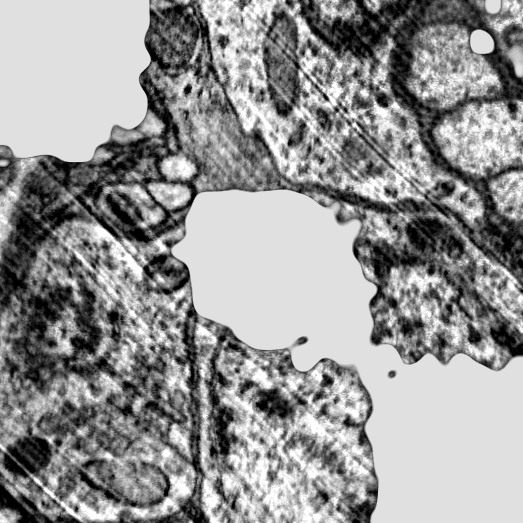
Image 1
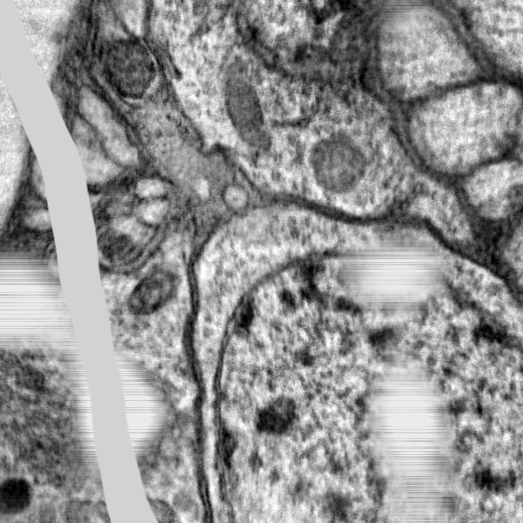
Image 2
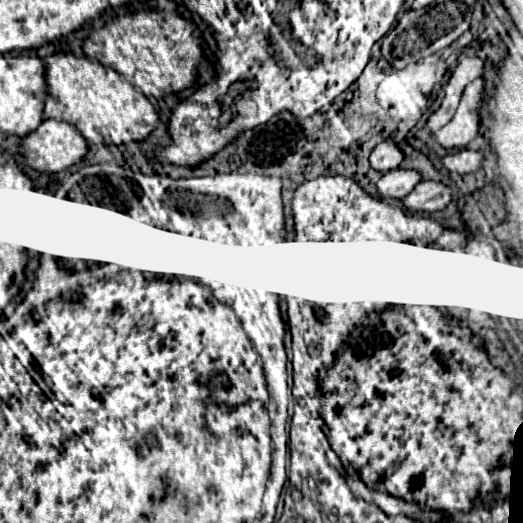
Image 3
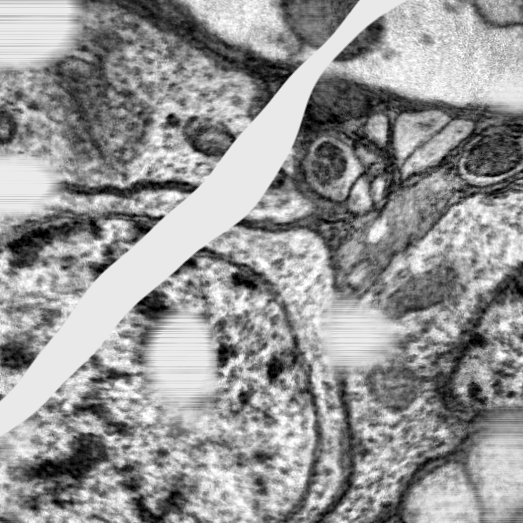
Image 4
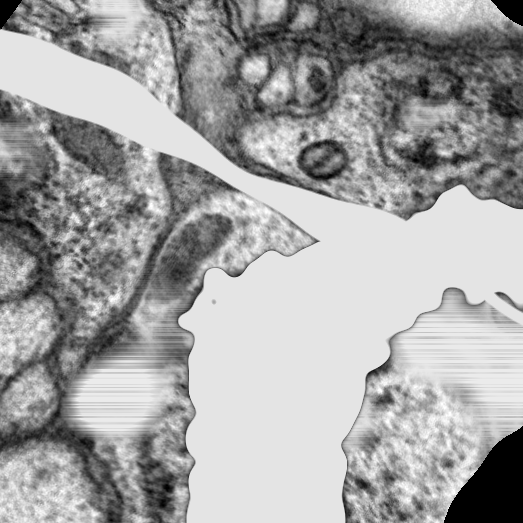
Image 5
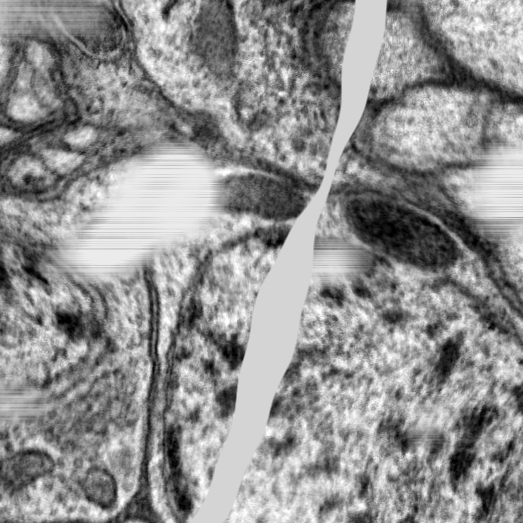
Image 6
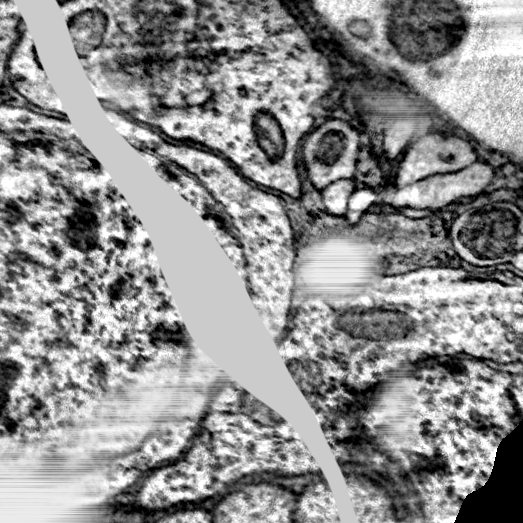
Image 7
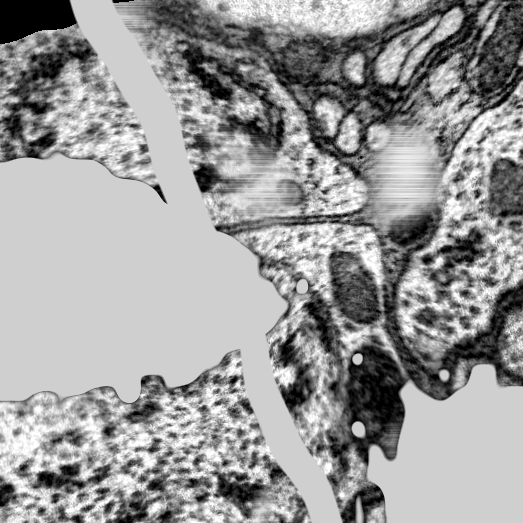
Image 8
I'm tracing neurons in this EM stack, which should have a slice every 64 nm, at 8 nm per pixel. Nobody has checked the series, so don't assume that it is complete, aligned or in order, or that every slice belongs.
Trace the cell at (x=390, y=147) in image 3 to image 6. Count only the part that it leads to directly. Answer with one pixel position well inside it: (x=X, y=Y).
(x=82, y=137)

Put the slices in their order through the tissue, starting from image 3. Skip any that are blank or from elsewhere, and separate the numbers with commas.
3, 8, 6, 5, 1, 2, 7, 4

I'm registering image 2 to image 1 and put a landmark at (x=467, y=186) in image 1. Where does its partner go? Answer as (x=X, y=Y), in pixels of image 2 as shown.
(x=434, y=186)

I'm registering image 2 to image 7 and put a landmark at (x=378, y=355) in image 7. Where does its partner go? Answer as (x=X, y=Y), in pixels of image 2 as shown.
(x=273, y=103)

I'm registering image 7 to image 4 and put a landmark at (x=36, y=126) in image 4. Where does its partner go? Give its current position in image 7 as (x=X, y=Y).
(x=116, y=44)

